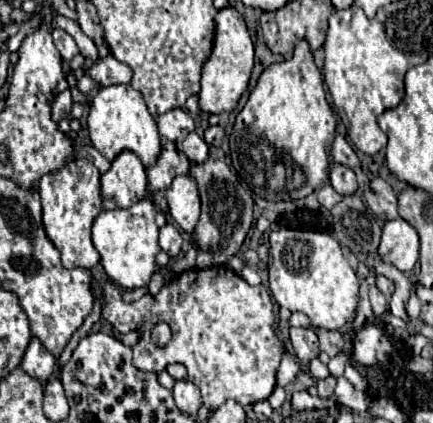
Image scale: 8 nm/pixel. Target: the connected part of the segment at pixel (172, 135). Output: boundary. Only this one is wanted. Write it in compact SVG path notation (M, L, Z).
M171 109L163 115L159 115L157 125L159 125L161 137L165 137L173 143L181 143L195 129L193 119L183 109Z

